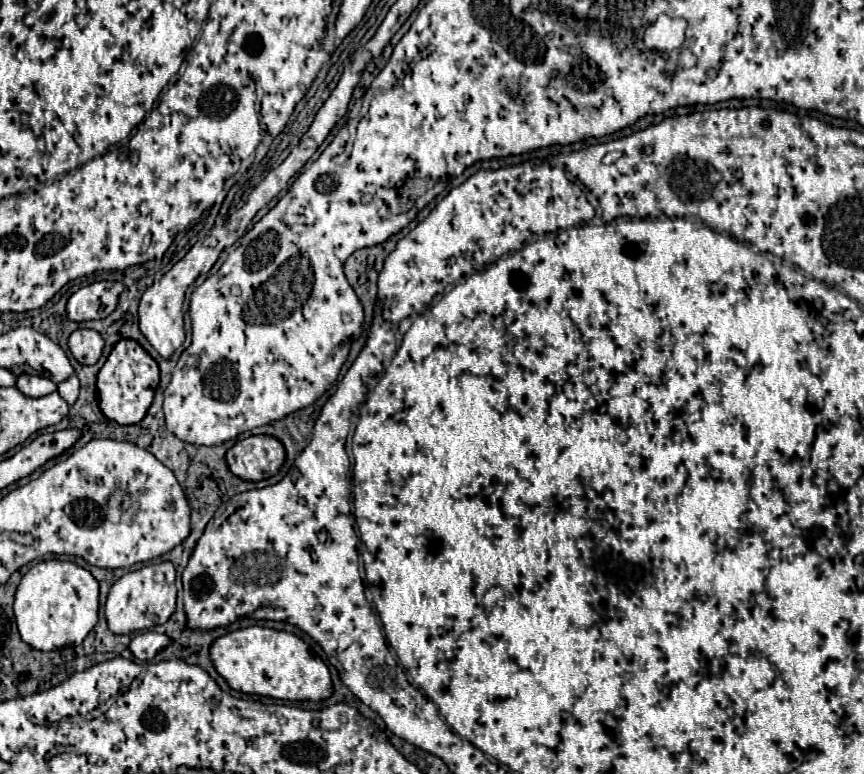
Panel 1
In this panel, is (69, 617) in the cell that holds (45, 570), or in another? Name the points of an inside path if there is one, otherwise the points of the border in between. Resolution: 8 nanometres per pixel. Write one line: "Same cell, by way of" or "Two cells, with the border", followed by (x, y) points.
Same cell, by way of (56, 595)

